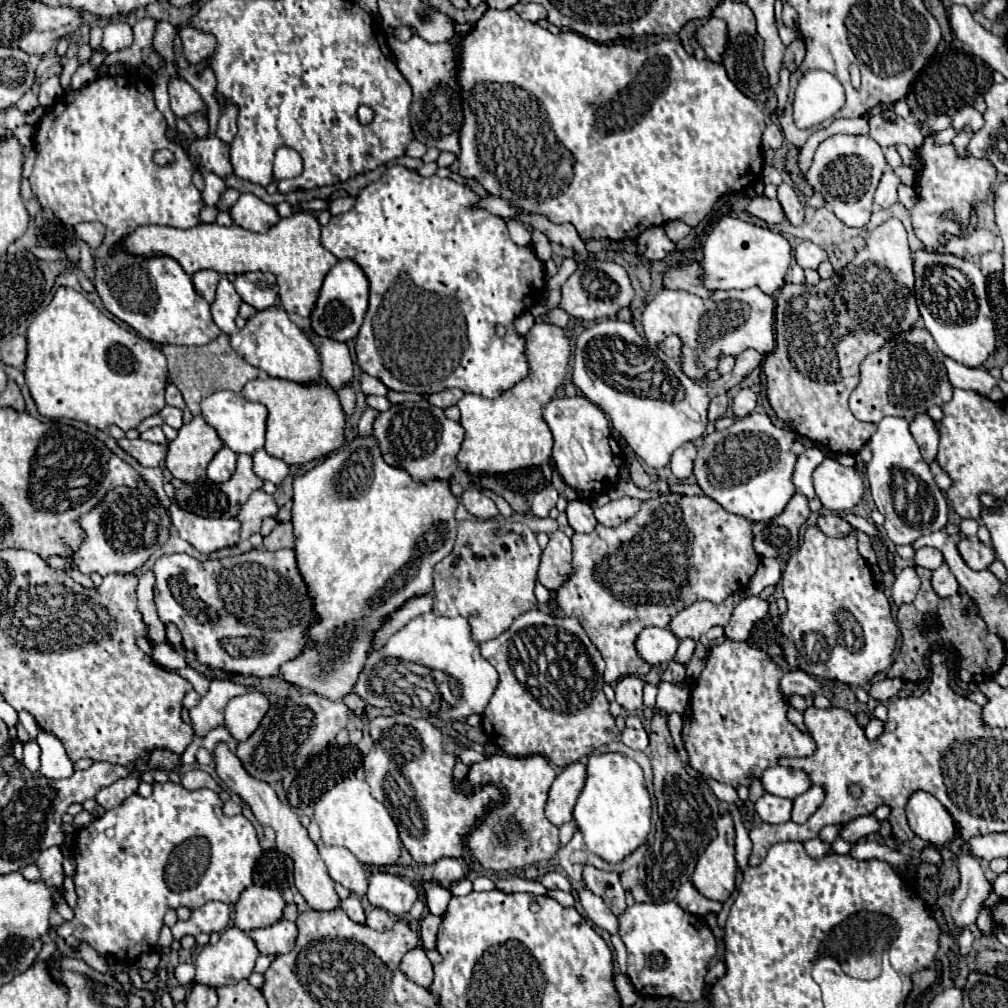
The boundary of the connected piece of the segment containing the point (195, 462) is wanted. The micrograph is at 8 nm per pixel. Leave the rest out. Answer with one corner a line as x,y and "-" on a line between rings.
197,415
191,423
183,425
177,439
169,443
169,461
165,459
165,465
169,465
175,479
197,481
221,447
223,441
217,431
203,419
203,415

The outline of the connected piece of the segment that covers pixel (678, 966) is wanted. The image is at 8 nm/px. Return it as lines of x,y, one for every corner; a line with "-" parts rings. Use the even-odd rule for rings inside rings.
677,901
635,903
619,915
619,935
627,947
627,977
635,991
647,997
675,997
679,1001
697,1001
705,987
709,961
715,957
715,937
699,915
687,913

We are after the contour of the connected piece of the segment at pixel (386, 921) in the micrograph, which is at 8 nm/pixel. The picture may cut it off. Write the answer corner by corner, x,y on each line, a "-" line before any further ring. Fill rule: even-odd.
375,907
367,913
367,925
375,931
387,931
387,929
393,927
393,923
395,923
395,919
385,909

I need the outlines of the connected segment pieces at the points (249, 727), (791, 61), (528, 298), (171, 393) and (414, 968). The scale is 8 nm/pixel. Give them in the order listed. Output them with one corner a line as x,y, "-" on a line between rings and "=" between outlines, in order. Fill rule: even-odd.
249,689
249,693
241,697
233,697
227,703
225,725
229,727
231,735
237,741
245,741
245,737
249,737
253,729
257,729
267,709
269,709
269,699
261,691
=
795,39
787,49
785,49
785,61
783,65
793,73
805,59
805,47
803,47
803,41
801,39
=
393,165
381,175
379,181
367,185
357,195
357,203
351,211
333,215
331,221
325,227
321,227
323,247
329,249
337,259
353,259
355,263
359,263
371,283
369,309
367,309
367,315
365,315
365,321
361,325
361,331
357,335
357,345
355,345
357,363
365,373
381,379
391,391
411,391
411,393
421,393
421,395
433,395
443,389
457,387
463,393
473,393
473,395
481,395
485,399
495,399
503,391
507,391
513,385
517,385
519,381
523,381
529,373
529,363
527,363
527,355
525,355
525,337
517,333
515,319
525,311
525,307
529,309
537,303
537,291
539,291
539,297
543,297
545,285
547,285
543,263
535,255
533,245
519,247
511,241
507,225
501,217
489,213
483,207
475,207
479,203
479,199
481,197
469,185
455,183
453,179
441,179
437,175
423,177
417,173
417,169
-
497,327
503,327
505,333
499,335
=
169,385
169,387
167,387
167,391
165,391
165,399
167,399
167,405
185,409
185,401
183,401
183,397
181,397
181,391
179,391
175,385
=
421,947
409,951
403,961
401,961
401,971
413,979
417,985
423,985
423,987
429,987
431,981
433,981
433,965
431,961
427,959
425,951

